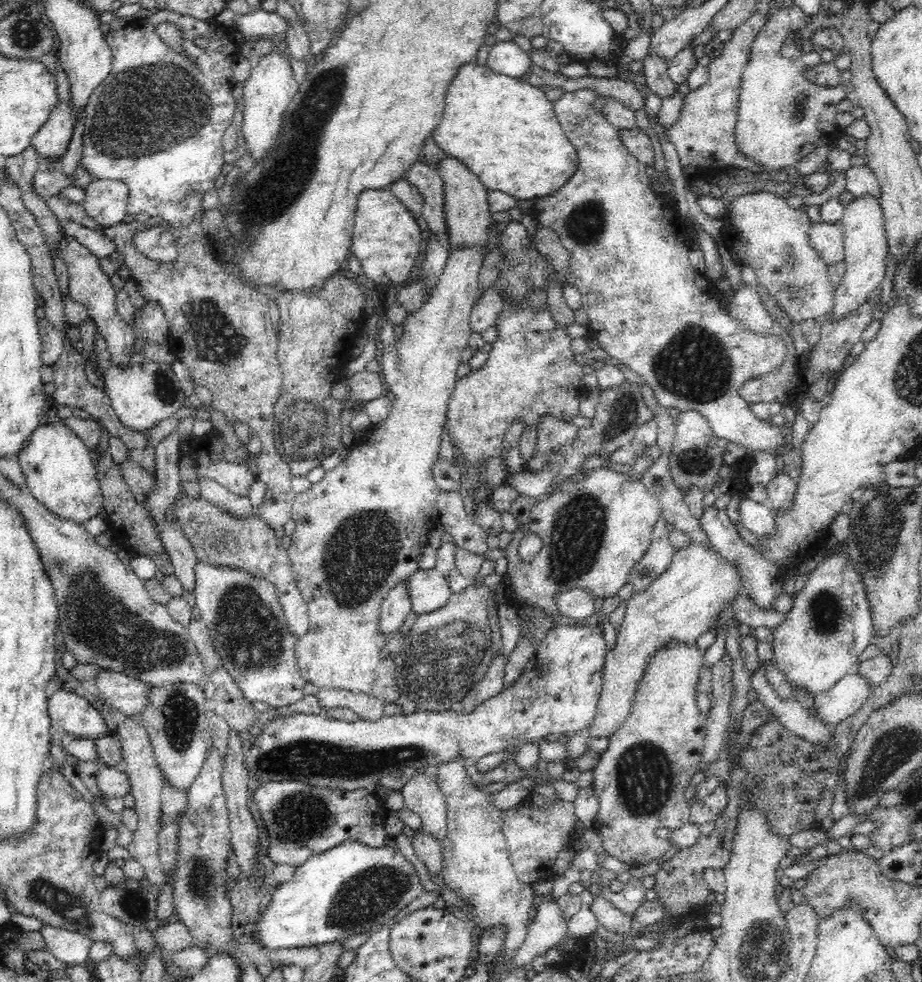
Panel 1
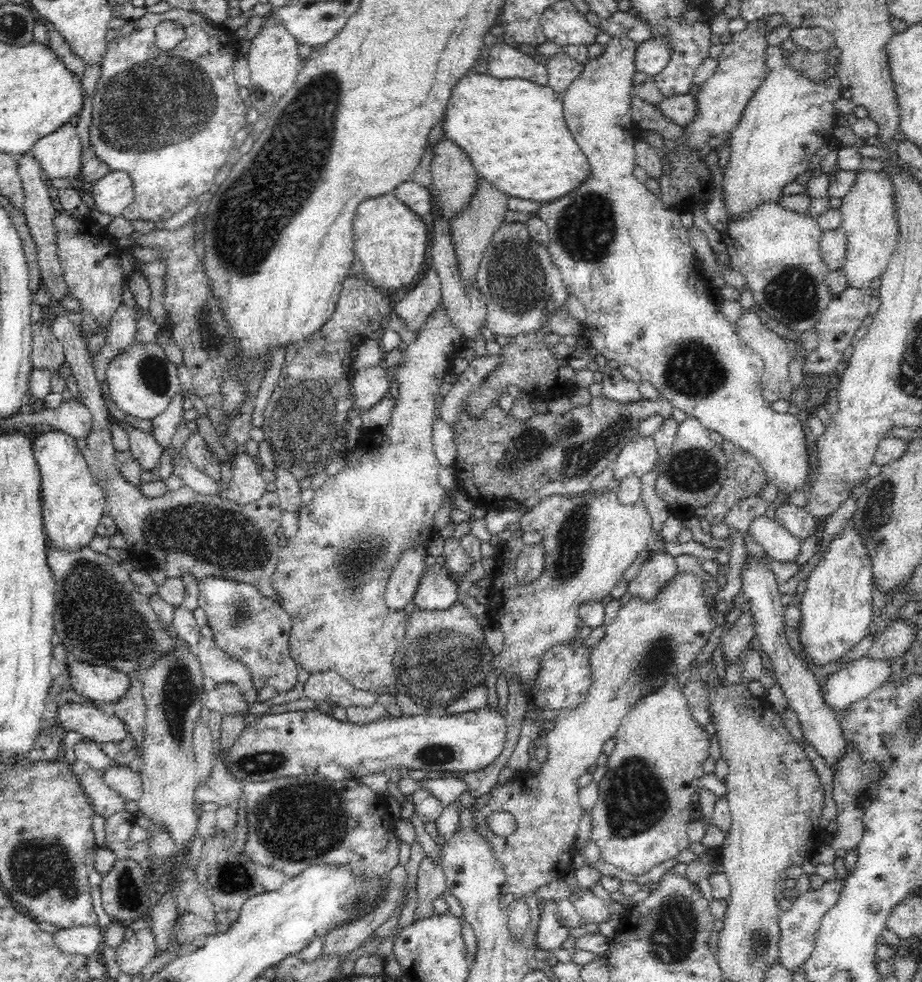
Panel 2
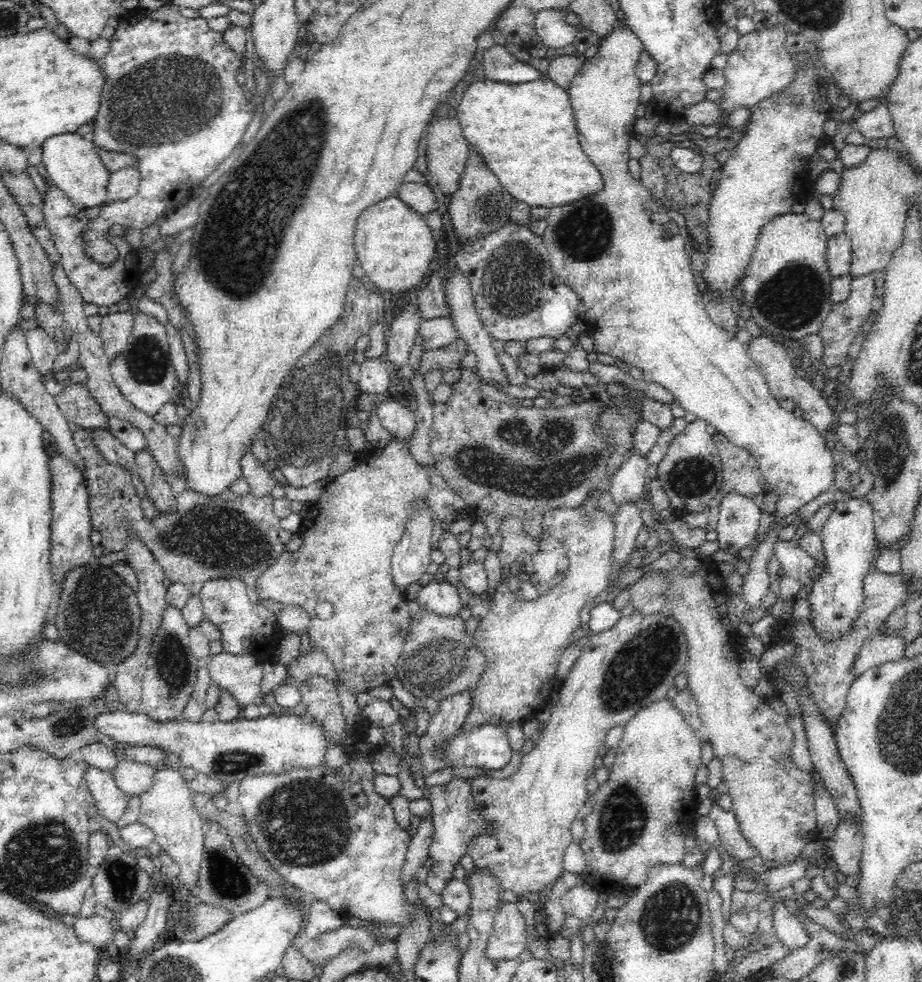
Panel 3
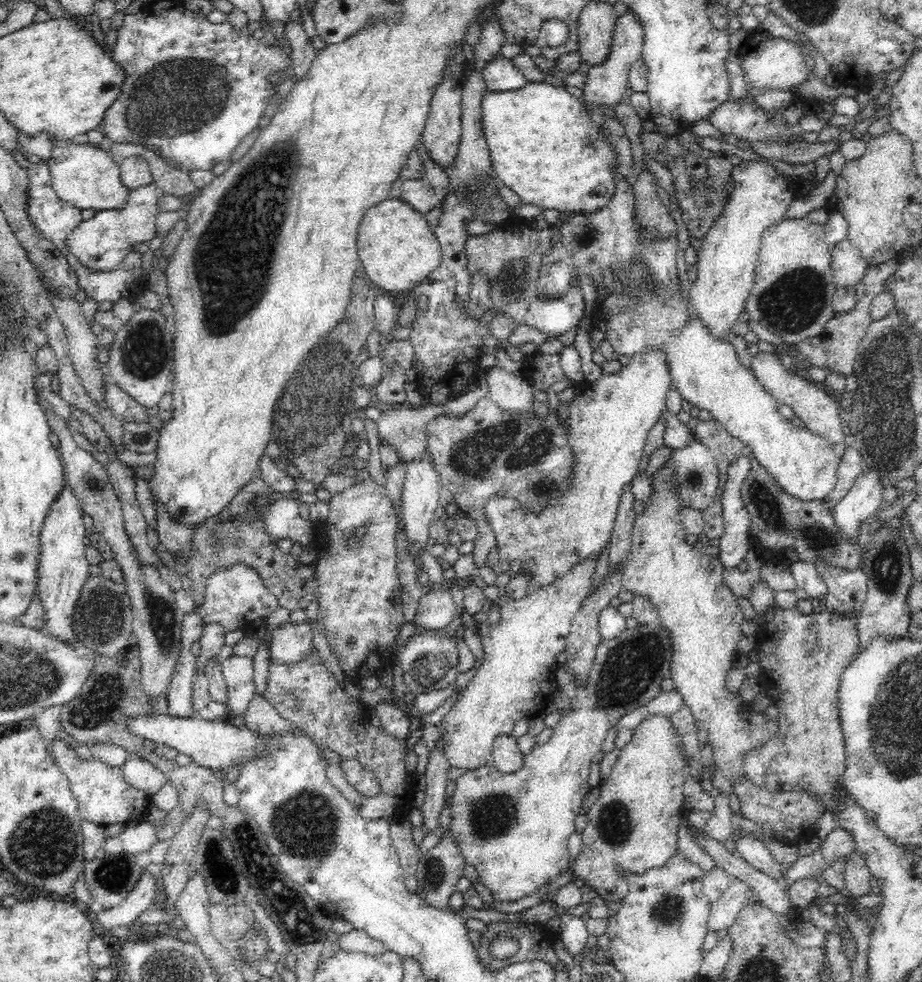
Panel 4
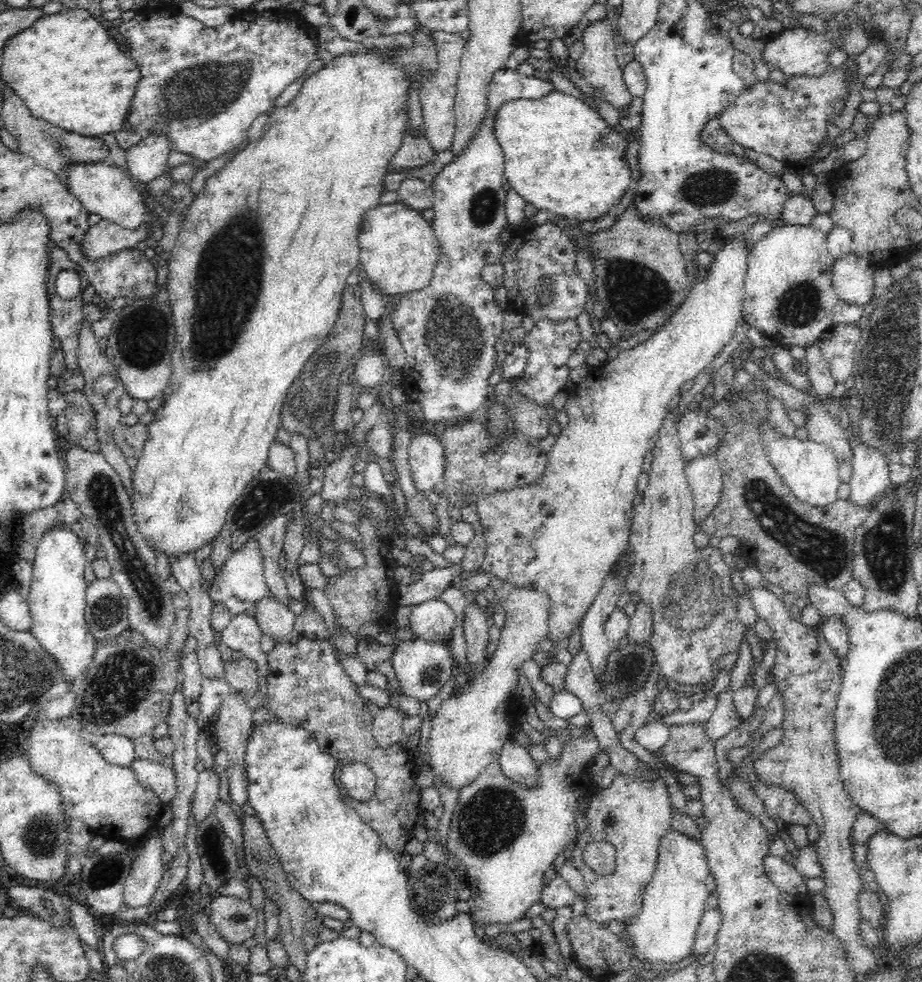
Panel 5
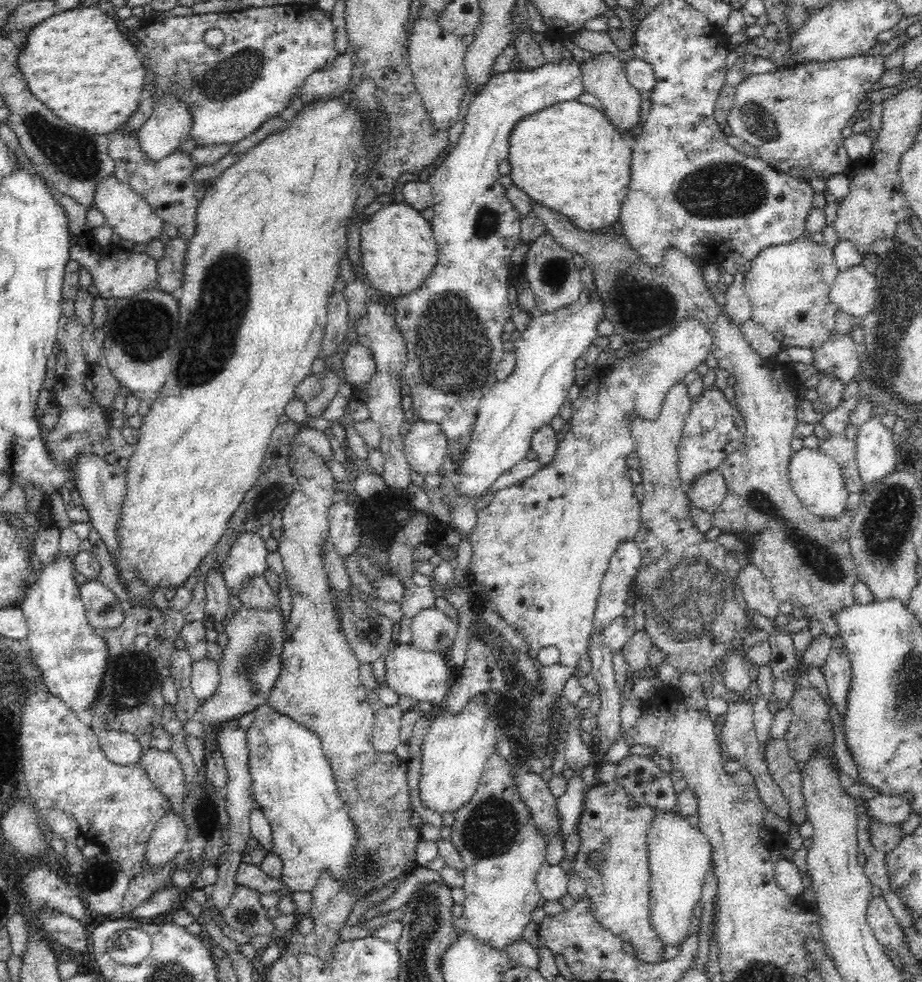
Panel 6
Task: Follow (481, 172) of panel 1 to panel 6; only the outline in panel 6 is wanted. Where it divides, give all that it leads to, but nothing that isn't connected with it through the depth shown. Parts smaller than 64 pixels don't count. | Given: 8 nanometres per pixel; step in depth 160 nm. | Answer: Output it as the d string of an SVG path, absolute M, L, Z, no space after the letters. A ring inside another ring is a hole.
M576 100L559 102L519 120L511 132L510 176L514 186L542 206L568 217L572 224L587 231L612 226L619 219L631 181L631 142L603 112Z

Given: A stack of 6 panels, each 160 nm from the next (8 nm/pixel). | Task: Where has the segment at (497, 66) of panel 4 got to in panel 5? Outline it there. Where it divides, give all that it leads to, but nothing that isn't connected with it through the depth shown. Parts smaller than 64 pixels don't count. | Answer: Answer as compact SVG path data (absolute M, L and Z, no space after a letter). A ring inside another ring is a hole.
M506 68L498 70L498 72L494 74L492 84L488 90L488 106L485 108L484 118L477 124L476 131L473 132L472 138L468 140L468 147L466 147L460 155L454 157L450 164L444 166L431 183L434 193L434 202L432 205L434 217L431 225L439 241L439 260L433 270L429 283L426 286L423 286L421 290L416 290L413 293L408 292L399 296L398 298L400 298L400 300L396 300L395 309L391 314L393 328L398 333L399 340L406 353L405 364L402 368L401 386L403 386L408 399L416 401L422 406L423 415L426 416L428 422L442 422L442 424L444 424L444 422L450 422L450 424L454 424L454 422L462 422L462 420L469 421L470 418L468 418L468 416L470 416L474 410L480 408L480 404L482 404L482 402L486 400L486 396L488 396L488 392L486 392L488 382L486 382L486 380L488 380L488 376L490 376L492 370L494 370L494 362L496 362L497 353L497 351L494 350L494 344L496 344L496 340L498 340L503 331L502 314L505 312L502 312L502 310L496 306L497 301L494 300L494 290L492 290L492 287L487 282L482 280L480 270L482 270L482 267L486 266L486 264L499 262L500 257L503 256L504 243L500 241L498 235L506 228L511 229L506 220L506 209L504 208L504 206L506 206L507 193L502 187L502 178L504 178L503 172L505 169L504 151L502 151L502 147L500 147L500 143L498 143L498 140L496 140L495 137L495 118L498 117L498 110L500 110L504 104L507 104L507 102L522 100L522 98L525 100L538 100L538 98L544 98L544 96L548 96L548 94L552 94L552 92L556 92L556 89L550 81L540 80L540 78L535 78L535 76L518 74L517 70L508 70Z

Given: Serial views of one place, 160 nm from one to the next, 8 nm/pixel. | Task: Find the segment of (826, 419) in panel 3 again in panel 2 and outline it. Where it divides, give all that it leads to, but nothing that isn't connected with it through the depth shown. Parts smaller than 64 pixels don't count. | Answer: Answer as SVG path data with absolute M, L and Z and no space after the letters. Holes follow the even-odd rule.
M755 308L749 311L742 310L740 319L736 322L735 331L755 353L764 359L764 372L760 379L762 398L767 398L767 401L771 403L780 399L789 400L793 389L788 377L788 363L792 357L784 339L762 322Z

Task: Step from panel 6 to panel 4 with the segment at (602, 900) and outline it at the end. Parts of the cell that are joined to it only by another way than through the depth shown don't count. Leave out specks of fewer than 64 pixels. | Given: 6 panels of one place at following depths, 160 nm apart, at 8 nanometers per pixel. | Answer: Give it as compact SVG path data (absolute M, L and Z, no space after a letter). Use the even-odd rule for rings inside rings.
M647 716L633 730L630 742L620 750L612 773L600 785L600 795L587 812L588 821L581 832L581 853L569 867L570 874L584 878L605 902L623 899L628 892L628 882L618 869L628 874L646 874L650 869L664 866L679 850L680 820L690 812L684 806L684 779L688 775L684 766L686 761L681 753L680 737L676 736L676 729L672 728L672 721L667 716Z

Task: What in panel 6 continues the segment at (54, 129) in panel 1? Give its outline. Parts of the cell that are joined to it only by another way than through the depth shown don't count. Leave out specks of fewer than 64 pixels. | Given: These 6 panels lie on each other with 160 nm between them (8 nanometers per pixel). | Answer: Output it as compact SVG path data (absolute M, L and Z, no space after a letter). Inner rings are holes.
M110 174L96 183L93 206L105 216L105 222L120 237L132 240L134 244L147 244L152 238L160 240L163 220L156 211L130 185L118 181L114 174Z

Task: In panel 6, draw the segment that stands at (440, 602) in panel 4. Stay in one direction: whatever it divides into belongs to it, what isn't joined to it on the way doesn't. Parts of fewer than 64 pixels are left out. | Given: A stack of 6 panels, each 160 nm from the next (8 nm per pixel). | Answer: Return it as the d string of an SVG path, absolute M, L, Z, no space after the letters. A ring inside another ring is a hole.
M434 606L421 610L411 619L411 645L424 652L448 655L459 628L448 614Z

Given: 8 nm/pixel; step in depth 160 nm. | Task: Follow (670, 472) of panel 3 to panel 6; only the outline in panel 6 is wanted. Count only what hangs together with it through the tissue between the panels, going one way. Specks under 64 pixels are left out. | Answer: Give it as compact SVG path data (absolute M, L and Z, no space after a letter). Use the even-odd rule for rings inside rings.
M716 468L695 478L692 486L687 489L687 496L690 497L692 506L713 514L722 505L727 491L725 478Z

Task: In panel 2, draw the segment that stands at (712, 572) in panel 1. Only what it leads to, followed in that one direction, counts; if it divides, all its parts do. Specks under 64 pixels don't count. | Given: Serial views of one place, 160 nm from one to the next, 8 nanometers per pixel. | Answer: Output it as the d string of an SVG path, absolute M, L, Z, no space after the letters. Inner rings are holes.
M676 572L674 580L668 582L666 587L661 588L660 592L654 597L654 600L644 601L640 597L632 597L631 600L623 604L618 614L612 620L612 623L606 628L606 635L596 646L592 647L588 654L588 668L590 668L590 673L592 673L592 686L588 688L588 694L585 695L584 702L580 702L580 706L569 707L568 710L558 710L559 714L555 717L556 728L552 732L546 734L546 744L550 748L548 750L548 760L542 764L542 772L538 776L534 774L523 774L522 773L522 784L524 786L508 786L508 785L494 785L492 789L492 798L490 802L484 800L481 804L478 804L474 810L474 823L476 823L476 829L478 833L484 836L484 840L488 841L488 845L492 847L492 852L496 855L498 861L504 869L504 874L508 881L509 891L514 894L518 899L522 899L528 892L536 891L540 886L546 886L550 880L558 880L558 878L564 879L565 876L571 871L572 856L576 854L575 852L575 840L576 833L579 827L579 822L581 821L581 815L583 810L578 806L578 786L576 786L576 778L588 773L588 768L596 762L598 756L602 754L604 743L608 738L612 738L617 733L620 726L621 720L630 712L631 708L644 697L647 697L650 693L655 692L659 689L666 681L667 678L674 677L690 667L692 660L696 658L696 655L702 647L704 647L714 628L712 627L712 618L710 617L710 609L712 607L712 601L706 595L704 595L704 580L698 578L696 574L692 572ZM492 812L510 812L515 817L517 822L517 828L509 836L498 836L490 828L486 827L486 818L492 814Z

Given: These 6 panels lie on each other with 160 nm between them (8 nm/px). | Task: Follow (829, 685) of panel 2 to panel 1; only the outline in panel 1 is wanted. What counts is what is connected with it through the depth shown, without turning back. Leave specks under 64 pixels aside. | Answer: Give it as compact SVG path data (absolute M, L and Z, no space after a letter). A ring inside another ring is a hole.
M851 671L826 692L818 692L815 696L816 714L819 720L834 726L856 714L872 690L869 680Z

